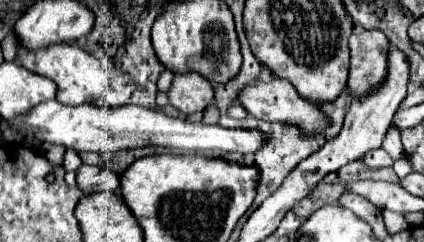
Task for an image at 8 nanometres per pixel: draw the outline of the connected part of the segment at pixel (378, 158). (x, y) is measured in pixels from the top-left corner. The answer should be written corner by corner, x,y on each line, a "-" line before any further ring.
373,150
369,154
365,154
365,164
371,166
371,168
379,168
379,166
391,166
393,160
387,156
385,150

